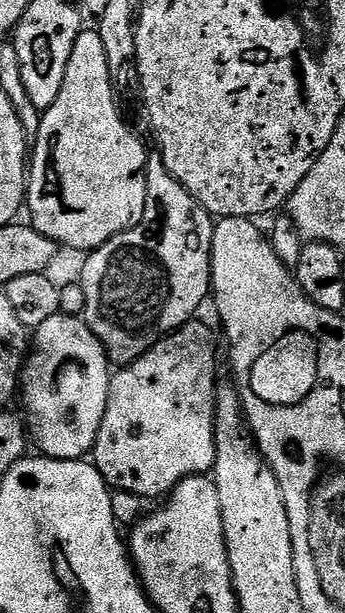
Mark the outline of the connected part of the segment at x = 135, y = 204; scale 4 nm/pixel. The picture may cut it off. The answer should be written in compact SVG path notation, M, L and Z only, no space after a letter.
M83 28L72 44L64 85L56 104L44 111L38 137L32 142L32 157L28 162L28 185L25 205L30 210L29 221L35 230L48 236L59 247L89 252L103 246L112 236L130 230L144 216L146 203L146 146L126 127L118 111L114 82L110 78L108 56L104 56L104 40L97 29Z

